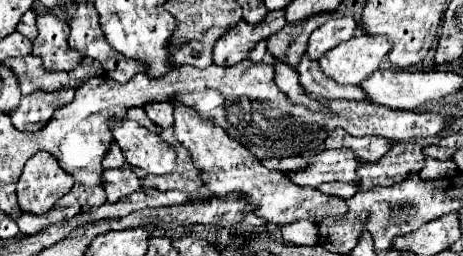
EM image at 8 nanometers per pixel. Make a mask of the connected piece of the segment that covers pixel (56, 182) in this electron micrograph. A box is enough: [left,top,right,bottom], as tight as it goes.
[17,153,71,213]

